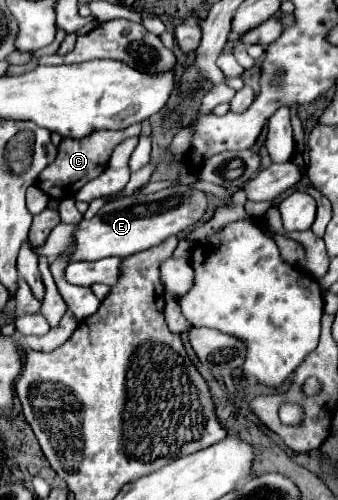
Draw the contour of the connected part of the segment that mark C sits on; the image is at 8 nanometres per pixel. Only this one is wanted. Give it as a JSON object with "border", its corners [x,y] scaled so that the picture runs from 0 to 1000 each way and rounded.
{"border":[[[391,248],[367,260],[272,264],[272,272],[254,272],[249,280],[183,280],[172,292],[166,320],[148,332],[136,332],[124,340],[124,348],[112,352],[112,376],[130,380],[160,400],[183,400],[183,396],[225,388],[243,368],[290,356],[314,340],[325,308],[343,288],[355,288],[361,280],[373,280],[385,272],[408,272],[408,268],[414,268],[414,248]]]}

